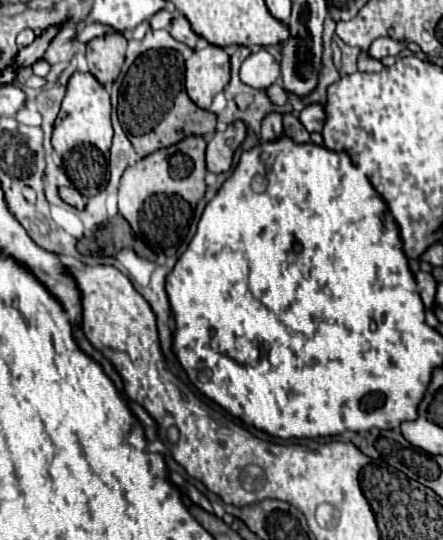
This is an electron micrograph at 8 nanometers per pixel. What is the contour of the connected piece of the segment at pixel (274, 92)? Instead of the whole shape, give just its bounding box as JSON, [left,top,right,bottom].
[267,81,287,105]

